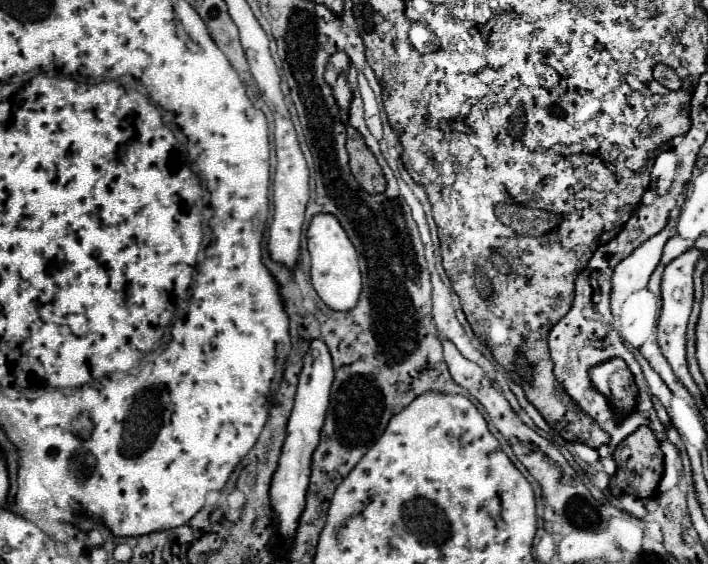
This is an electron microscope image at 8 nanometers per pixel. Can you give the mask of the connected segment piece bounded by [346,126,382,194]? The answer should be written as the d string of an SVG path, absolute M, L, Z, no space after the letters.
M348 126L348 142L346 142L348 154L350 154L350 168L358 184L368 192L368 194L382 194L382 186L374 186L374 154L368 150L364 138Z

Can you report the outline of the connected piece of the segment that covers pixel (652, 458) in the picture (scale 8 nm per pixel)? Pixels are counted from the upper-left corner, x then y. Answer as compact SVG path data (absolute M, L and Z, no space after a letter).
M640 426L634 434L626 436L614 450L614 460L616 460L616 474L610 480L610 492L614 496L620 494L632 494L636 498L650 498L656 492L656 486L662 478L664 472L664 456L660 452L660 444L654 438L654 432L646 426Z

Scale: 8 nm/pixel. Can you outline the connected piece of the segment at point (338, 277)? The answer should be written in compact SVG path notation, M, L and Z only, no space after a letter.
M316 214L308 228L308 250L312 256L312 284L322 302L338 312L352 310L362 290L362 278L358 270L358 256L352 242L346 238L340 222L332 214Z

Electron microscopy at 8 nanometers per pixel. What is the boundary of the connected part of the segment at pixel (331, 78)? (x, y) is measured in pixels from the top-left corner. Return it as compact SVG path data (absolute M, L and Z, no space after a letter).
M336 52L330 56L328 60L328 66L326 66L326 80L330 84L336 82L336 78L342 74L342 72L348 72L348 64L350 64L350 58L344 54L344 52Z

